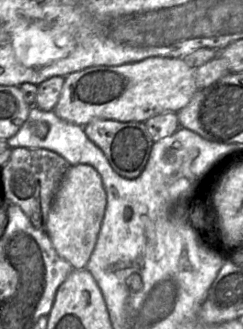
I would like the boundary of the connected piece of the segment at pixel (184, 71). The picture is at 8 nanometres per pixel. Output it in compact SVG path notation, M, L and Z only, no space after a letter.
M150 57L118 66L92 66L64 77L56 115L84 127L96 119L119 122L146 122L167 112L178 113L197 92L194 69L181 58Z

